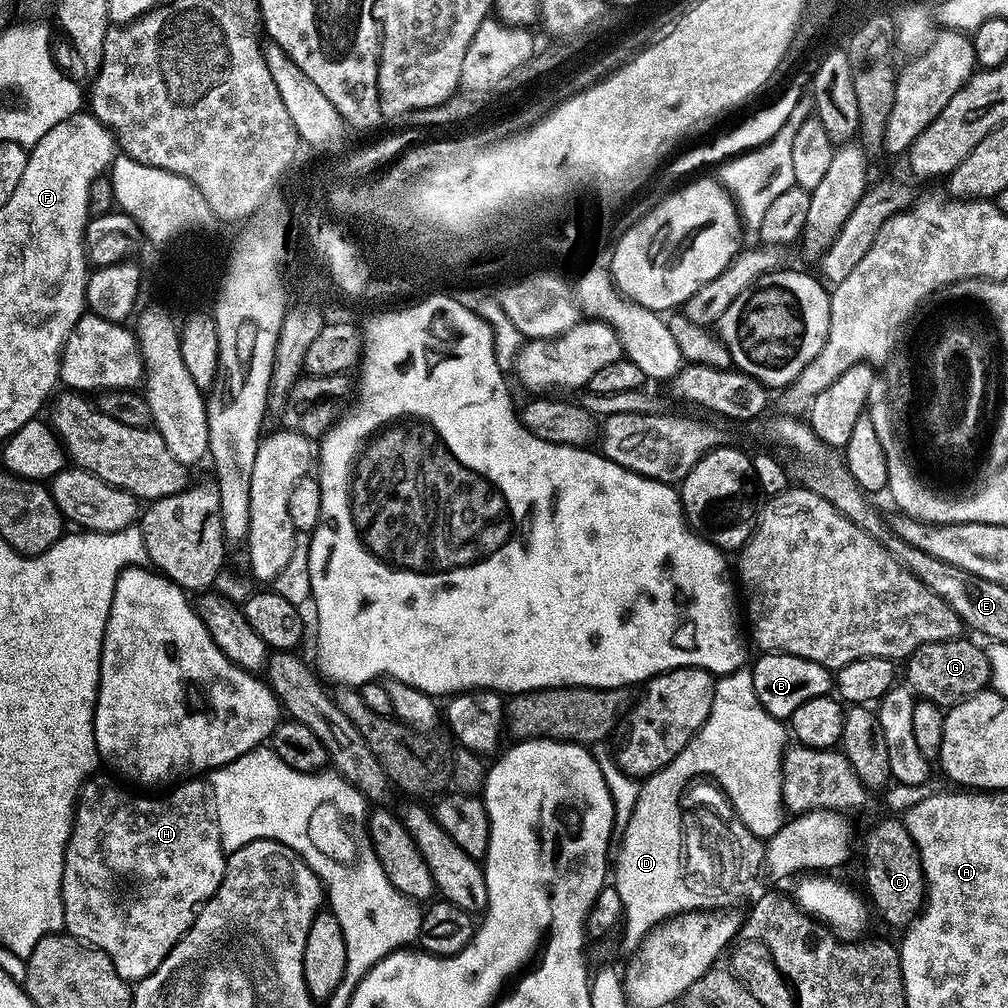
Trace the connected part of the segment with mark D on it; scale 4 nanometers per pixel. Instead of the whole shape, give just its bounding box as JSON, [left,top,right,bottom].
[614,670,790,940]

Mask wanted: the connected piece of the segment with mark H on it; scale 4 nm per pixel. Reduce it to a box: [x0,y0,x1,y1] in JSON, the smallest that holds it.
[60,782,226,982]

